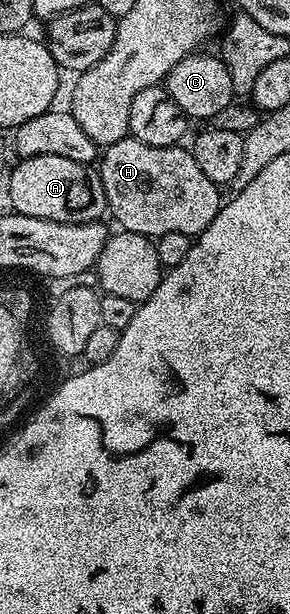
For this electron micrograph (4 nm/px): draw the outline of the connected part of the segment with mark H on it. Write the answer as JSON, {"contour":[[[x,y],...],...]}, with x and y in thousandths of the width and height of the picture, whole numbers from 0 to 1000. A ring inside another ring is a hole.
{"contour":[[[448,220],[424,223],[403,233],[366,238],[352,244],[348,254],[334,262],[334,274],[341,279],[341,290],[362,305],[362,324],[369,326],[369,337],[379,352],[397,352],[397,360],[414,375],[445,379],[483,379],[493,386],[517,386],[545,389],[555,383],[583,383],[583,376],[610,376],[631,379],[652,388],[669,388],[676,383],[700,379],[707,370],[721,370],[721,363],[734,363],[734,357],[755,347],[755,336],[762,332],[759,303],[741,301],[693,280],[693,272],[679,272],[679,259],[666,259],[655,241],[634,239],[628,235],[586,236],[583,239],[514,239],[514,233],[486,233],[472,225]]]}

